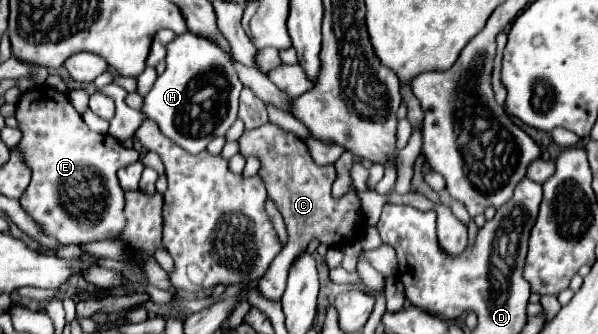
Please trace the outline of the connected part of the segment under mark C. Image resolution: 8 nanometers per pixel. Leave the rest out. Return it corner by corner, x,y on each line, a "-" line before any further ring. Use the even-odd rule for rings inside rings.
272,122
264,124
262,128
246,130
238,142
240,142
240,152
244,156
258,156
262,160
260,176
266,182
270,200
282,214
288,228
286,248
274,258
266,276
262,276
262,282
258,282
258,288
266,298
280,300
286,288
286,270
290,268
294,256
302,252
312,238
318,238
322,244
334,246
340,244
342,240
352,240
356,232
360,232
362,228
360,200
354,192
348,192
340,200
332,198
330,186
336,178
334,166
318,166
312,160
306,144
298,136
284,132

